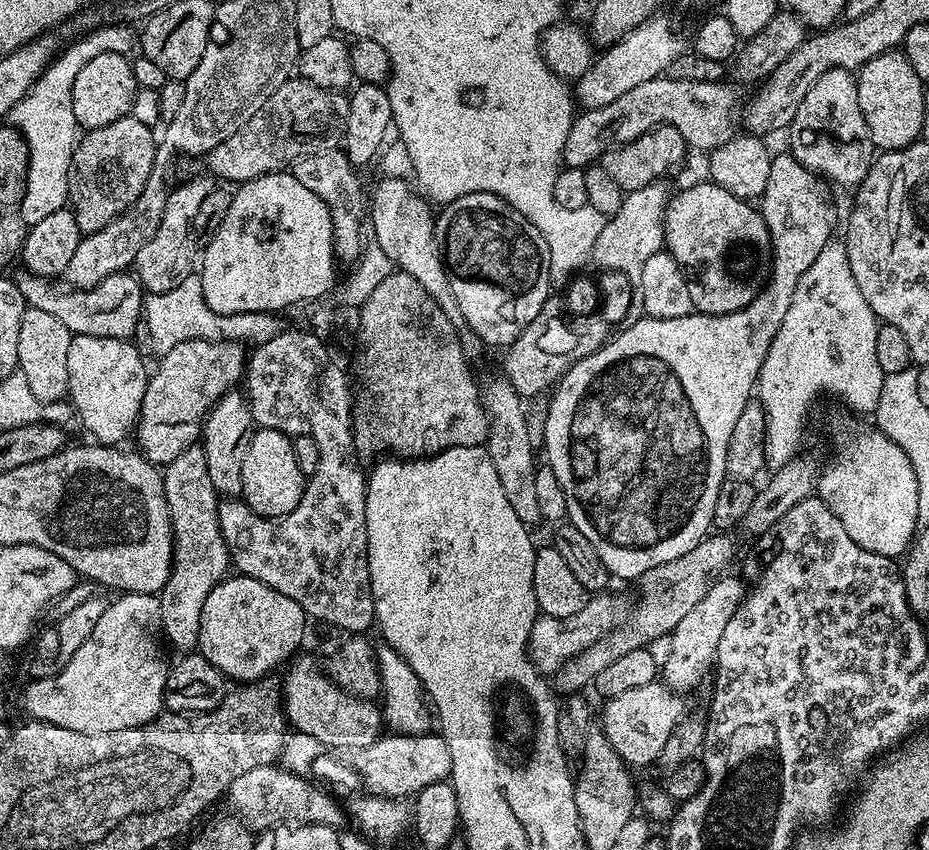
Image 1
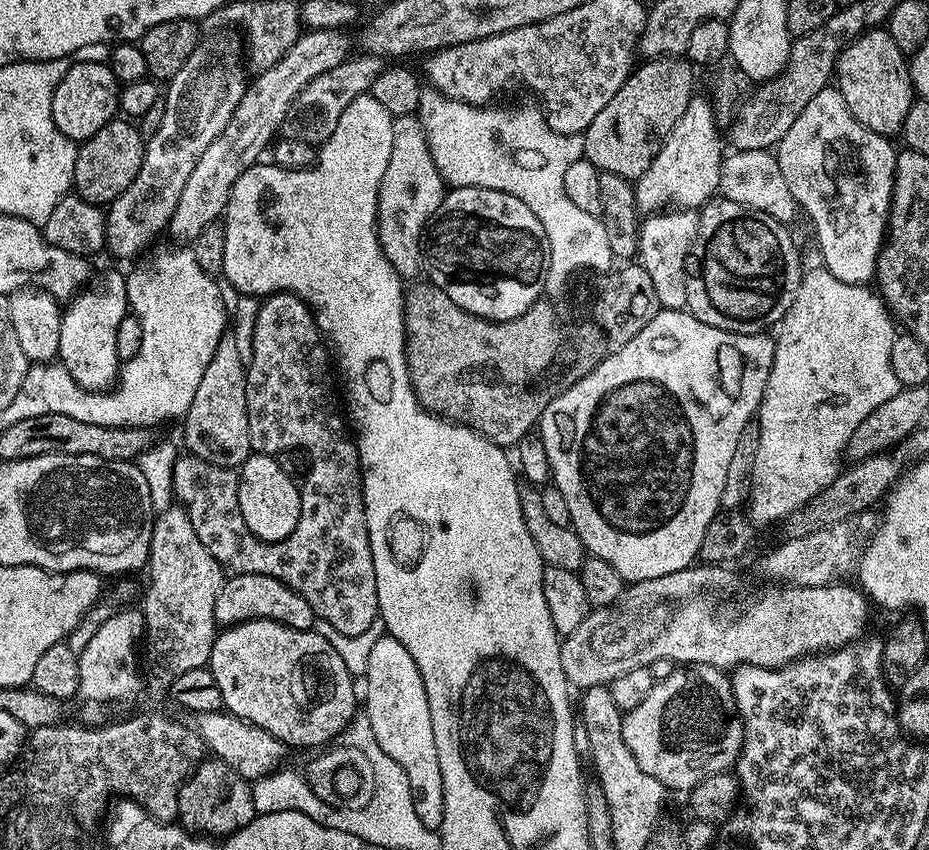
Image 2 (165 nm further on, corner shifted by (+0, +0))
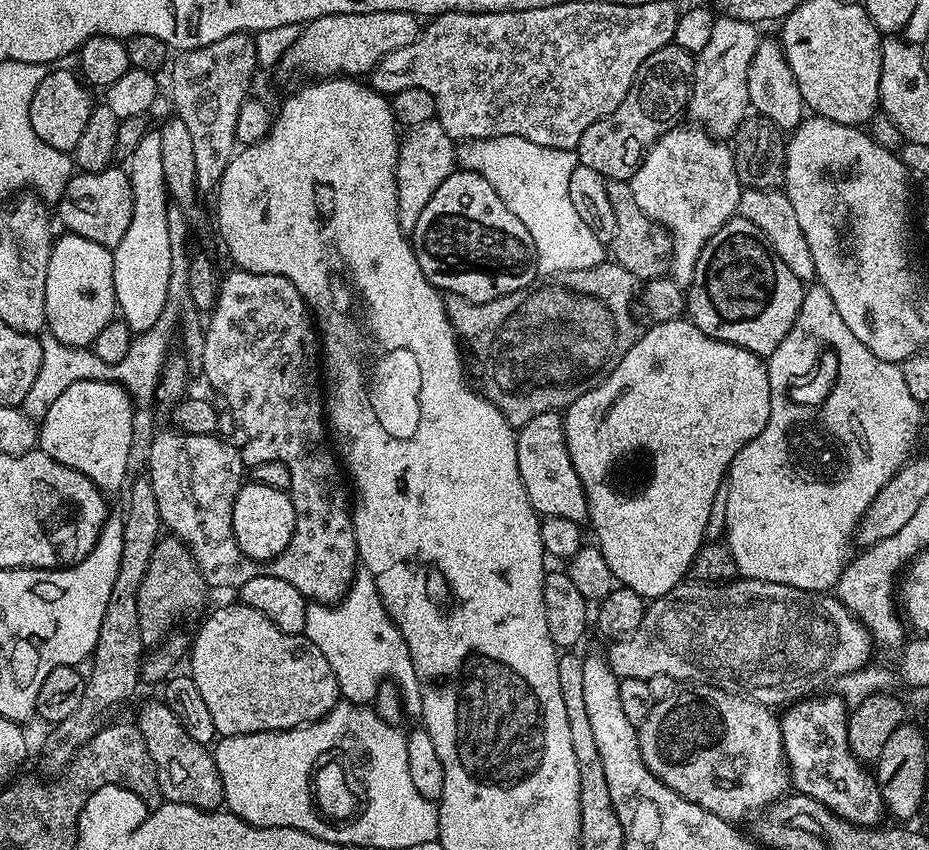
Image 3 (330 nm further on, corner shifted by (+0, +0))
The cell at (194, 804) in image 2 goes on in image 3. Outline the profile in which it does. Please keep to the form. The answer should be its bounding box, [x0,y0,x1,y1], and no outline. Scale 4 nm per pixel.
[134,699,223,810]

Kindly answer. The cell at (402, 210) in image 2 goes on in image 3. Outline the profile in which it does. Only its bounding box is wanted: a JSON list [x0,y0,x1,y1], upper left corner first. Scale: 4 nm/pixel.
[396,119,457,234]

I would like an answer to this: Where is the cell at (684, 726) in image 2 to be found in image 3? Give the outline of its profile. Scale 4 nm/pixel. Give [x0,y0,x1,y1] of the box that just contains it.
[638,683,790,822]

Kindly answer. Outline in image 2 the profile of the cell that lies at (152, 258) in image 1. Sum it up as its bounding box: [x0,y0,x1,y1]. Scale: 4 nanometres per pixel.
[166,28,353,245]

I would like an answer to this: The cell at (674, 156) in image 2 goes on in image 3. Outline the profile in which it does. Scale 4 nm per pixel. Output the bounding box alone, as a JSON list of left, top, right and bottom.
[687,15,762,138]

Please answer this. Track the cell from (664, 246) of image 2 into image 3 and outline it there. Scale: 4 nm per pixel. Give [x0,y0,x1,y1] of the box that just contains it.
[630,127,742,290]

